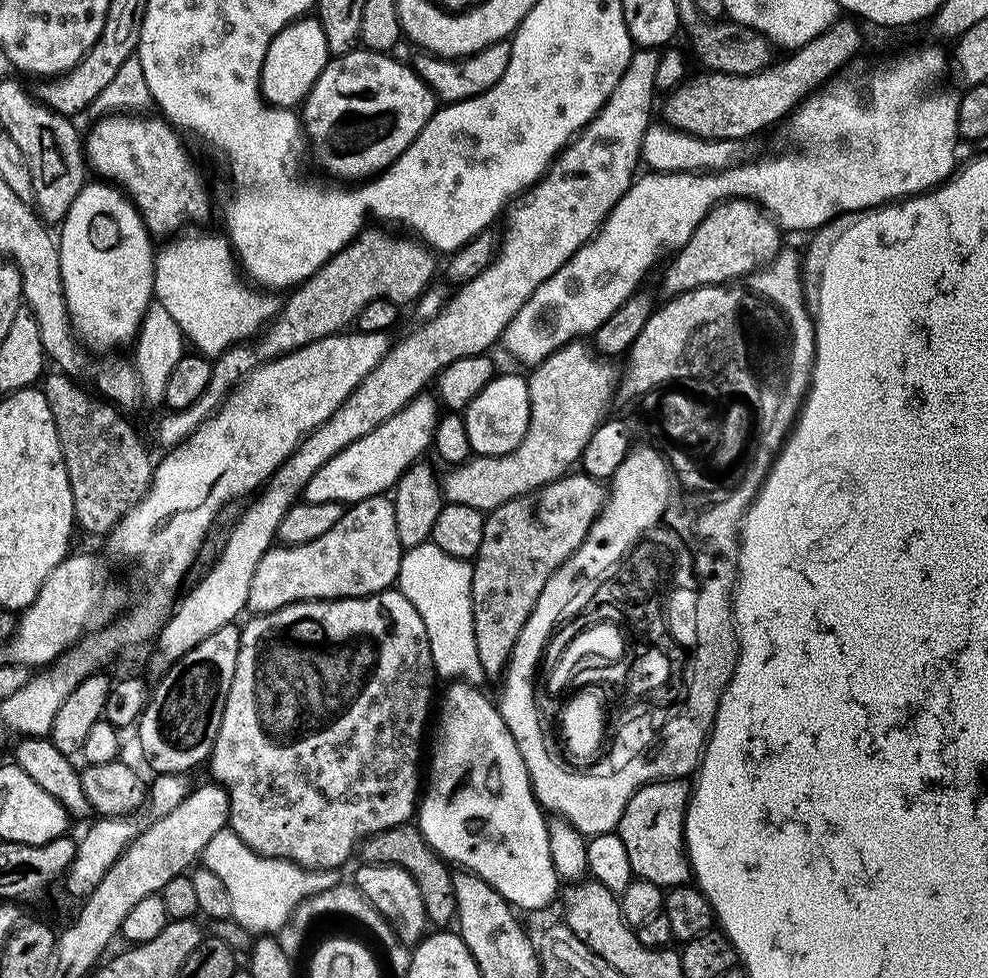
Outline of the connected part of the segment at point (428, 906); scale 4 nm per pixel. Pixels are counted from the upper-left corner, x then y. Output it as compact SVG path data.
M415 823L399 824L390 830L382 830L367 836L358 845L358 856L361 856L364 864L393 864L406 870L410 878L418 882L418 891L422 893L429 925L448 926L455 921L453 869L429 846Z

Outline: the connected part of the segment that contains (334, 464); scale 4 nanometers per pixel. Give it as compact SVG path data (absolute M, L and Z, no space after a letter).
M435 395L415 396L405 408L398 410L398 414L394 414L394 418L386 418L386 422L382 422L382 426L370 430L370 434L358 438L358 442L350 442L350 446L346 446L346 450L334 454L334 458L330 458L330 462L326 462L326 466L322 466L322 470L318 470L310 478L310 482L306 482L302 499L306 502L338 502L345 506L351 506L357 504L359 500L365 500L371 496L385 495L400 479L400 475L417 463L423 457L420 455L427 448L429 451L433 447L432 436L436 432L438 419L436 408L438 409L438 400Z

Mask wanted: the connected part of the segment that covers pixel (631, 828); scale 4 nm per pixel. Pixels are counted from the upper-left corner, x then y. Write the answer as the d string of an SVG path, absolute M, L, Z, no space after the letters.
M683 779L655 780L642 786L622 810L618 835L626 846L633 877L654 882L665 890L689 883L690 861L684 842L684 820L688 817L690 788Z

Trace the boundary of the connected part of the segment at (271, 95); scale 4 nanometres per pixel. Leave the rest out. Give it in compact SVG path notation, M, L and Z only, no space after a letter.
M315 18L293 20L270 42L260 71L260 95L274 108L291 108L303 105L309 90L328 65L330 57L326 34Z

